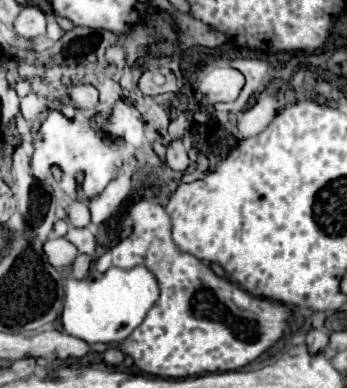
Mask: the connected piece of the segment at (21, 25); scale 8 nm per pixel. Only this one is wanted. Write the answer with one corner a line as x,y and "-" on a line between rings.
26,6
14,20
14,32
22,38
36,38
46,34
46,16
36,6

